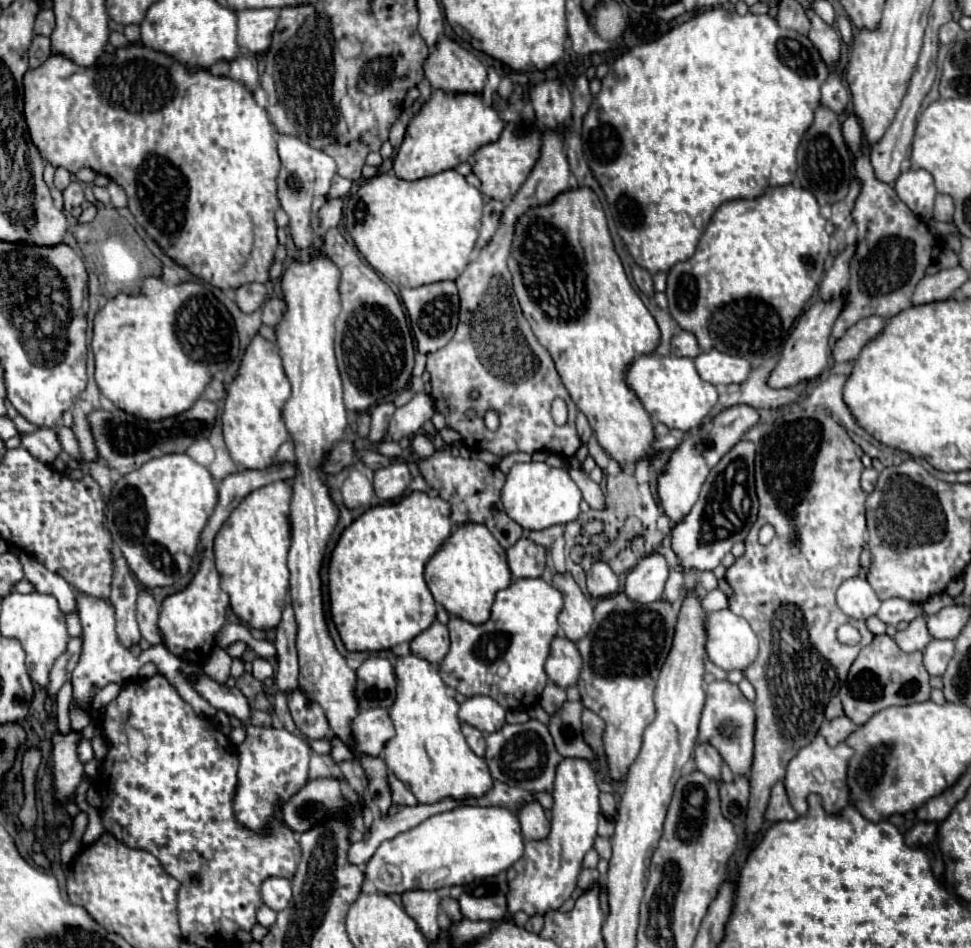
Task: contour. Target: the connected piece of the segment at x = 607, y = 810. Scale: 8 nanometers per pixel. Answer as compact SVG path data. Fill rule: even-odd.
M600 794L600 806L604 814L616 818L616 800L612 794Z

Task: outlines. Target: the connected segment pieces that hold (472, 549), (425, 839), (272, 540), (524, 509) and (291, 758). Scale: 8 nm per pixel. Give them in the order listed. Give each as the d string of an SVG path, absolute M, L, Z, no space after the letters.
M464 524L462 528L456 528L444 546L428 560L426 584L434 600L442 604L448 614L470 624L484 624L490 618L496 594L512 584L506 550L490 532L486 532L486 526Z
M458 806L454 810L430 816L422 824L418 824L418 828L412 828L410 832L402 832L396 838L382 842L376 854L366 864L364 872L366 878L372 880L384 894L400 894L410 888L438 890L442 886L462 886L470 884L470 880L476 878L490 878L506 872L514 862L520 860L522 852L524 838L520 832L518 816L512 810L500 806Z
M278 480L250 492L228 516L214 538L214 558L220 586L230 596L232 612L258 630L276 628L288 600L286 552L290 548L290 498L288 482Z
M546 462L512 466L502 488L502 504L506 514L526 530L544 530L554 524L568 524L570 520L576 520L580 514L580 500L582 492L572 482L568 472L552 468Z
M246 726L246 740L238 746L238 782L232 798L236 822L254 834L270 830L270 824L280 818L282 804L308 782L310 746L304 738L290 734L286 728Z

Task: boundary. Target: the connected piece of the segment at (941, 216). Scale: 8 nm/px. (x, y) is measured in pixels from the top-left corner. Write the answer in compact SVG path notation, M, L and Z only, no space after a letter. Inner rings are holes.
M938 194L934 204L934 220L938 222L952 222L954 214L954 200L948 194Z

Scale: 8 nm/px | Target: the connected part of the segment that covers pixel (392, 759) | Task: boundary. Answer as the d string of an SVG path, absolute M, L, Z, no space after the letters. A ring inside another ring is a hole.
M400 656L396 662L398 692L390 708L396 736L386 742L382 758L390 772L418 798L420 804L434 804L444 798L480 798L492 788L492 776L484 758L476 756L460 732L458 702L448 694L436 668L414 656Z

